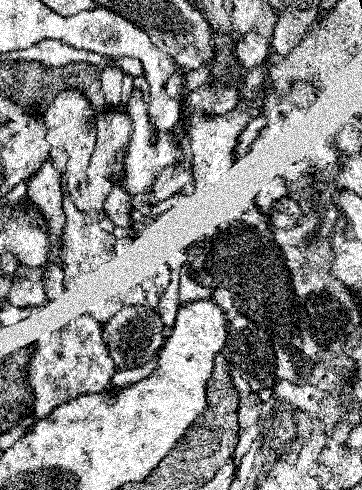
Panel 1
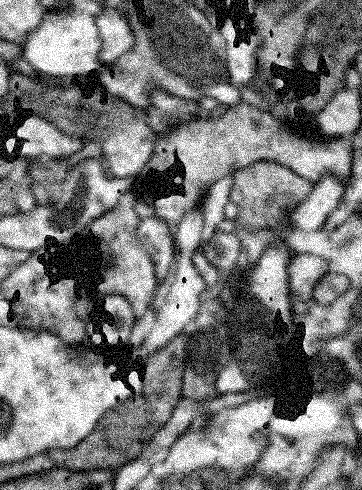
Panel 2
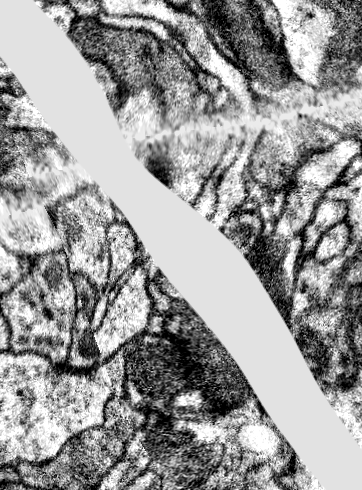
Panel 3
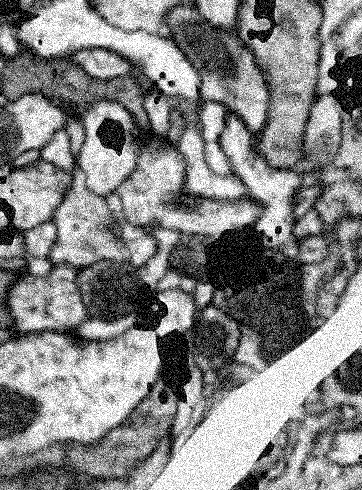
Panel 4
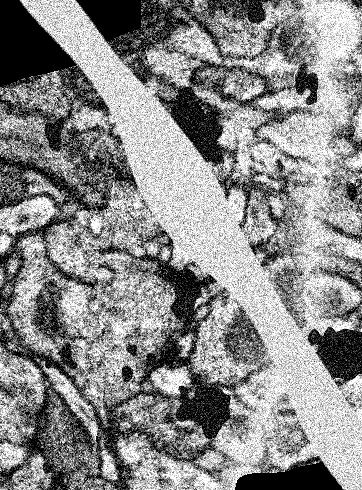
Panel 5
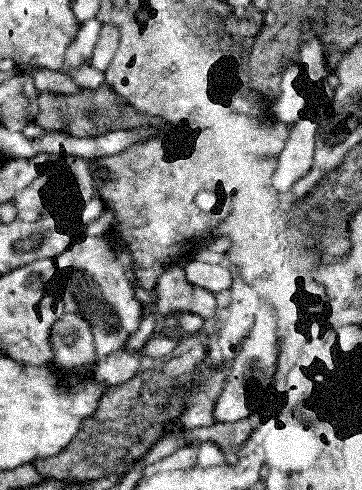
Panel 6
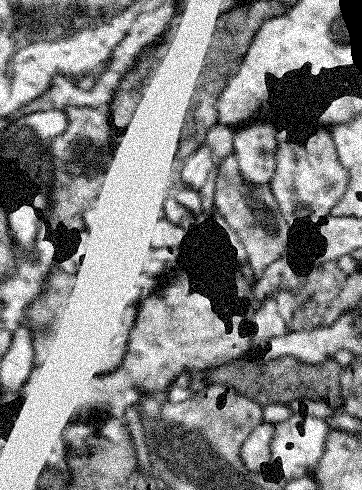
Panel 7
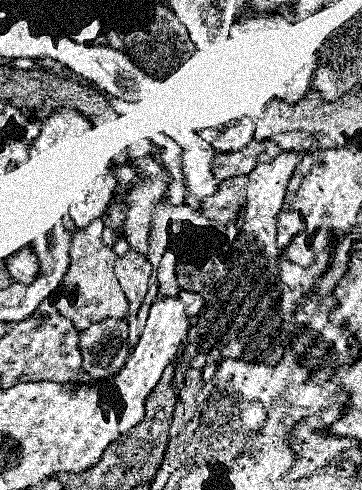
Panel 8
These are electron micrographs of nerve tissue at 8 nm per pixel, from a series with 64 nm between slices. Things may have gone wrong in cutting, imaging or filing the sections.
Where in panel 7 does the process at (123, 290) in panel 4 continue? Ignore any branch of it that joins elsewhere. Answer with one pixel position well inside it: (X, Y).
(255, 148)

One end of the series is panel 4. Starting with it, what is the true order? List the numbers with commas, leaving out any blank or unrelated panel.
4, 1, 8, 3, 2, 7, 6, 5

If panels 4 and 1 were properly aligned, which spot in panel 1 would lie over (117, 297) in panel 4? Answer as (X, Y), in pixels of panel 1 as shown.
(140, 339)

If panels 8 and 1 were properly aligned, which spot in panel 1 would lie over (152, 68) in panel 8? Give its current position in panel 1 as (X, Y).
(133, 19)

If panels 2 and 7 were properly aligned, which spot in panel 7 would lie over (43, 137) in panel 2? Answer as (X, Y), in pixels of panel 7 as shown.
(305, 347)

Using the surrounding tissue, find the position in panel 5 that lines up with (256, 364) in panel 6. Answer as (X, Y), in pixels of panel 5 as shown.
(286, 132)

